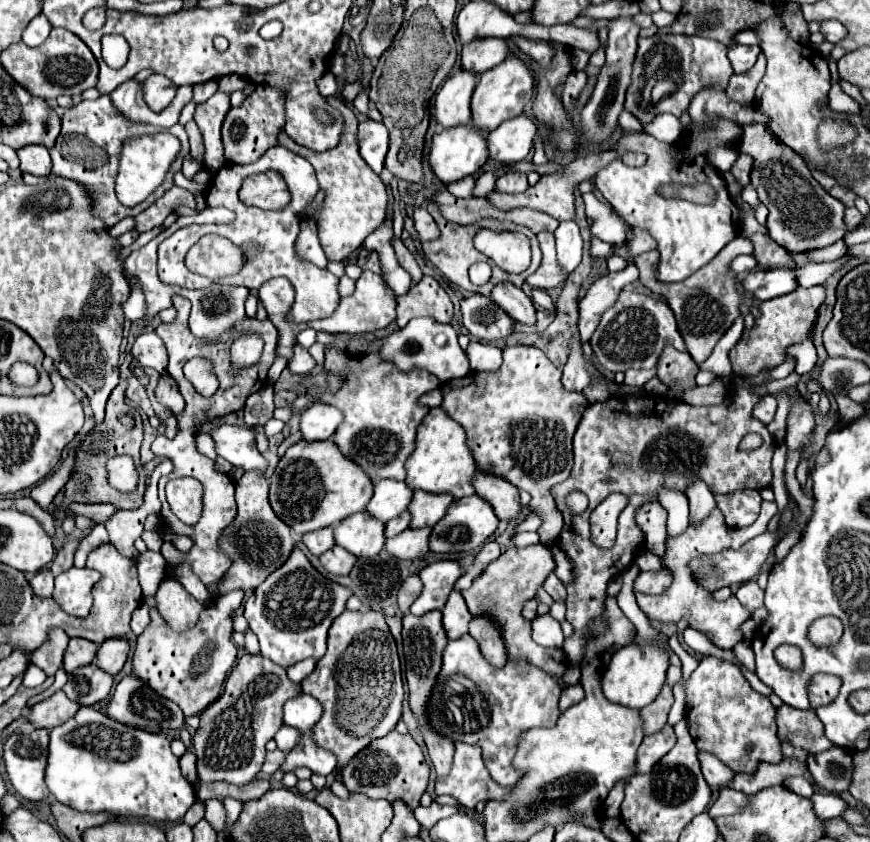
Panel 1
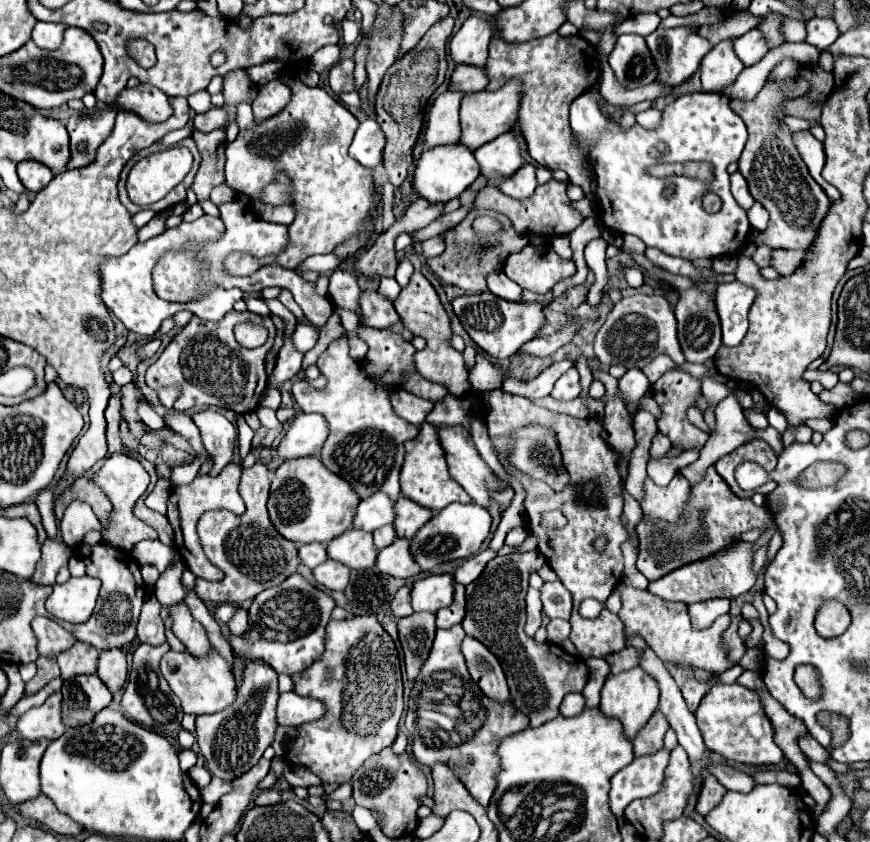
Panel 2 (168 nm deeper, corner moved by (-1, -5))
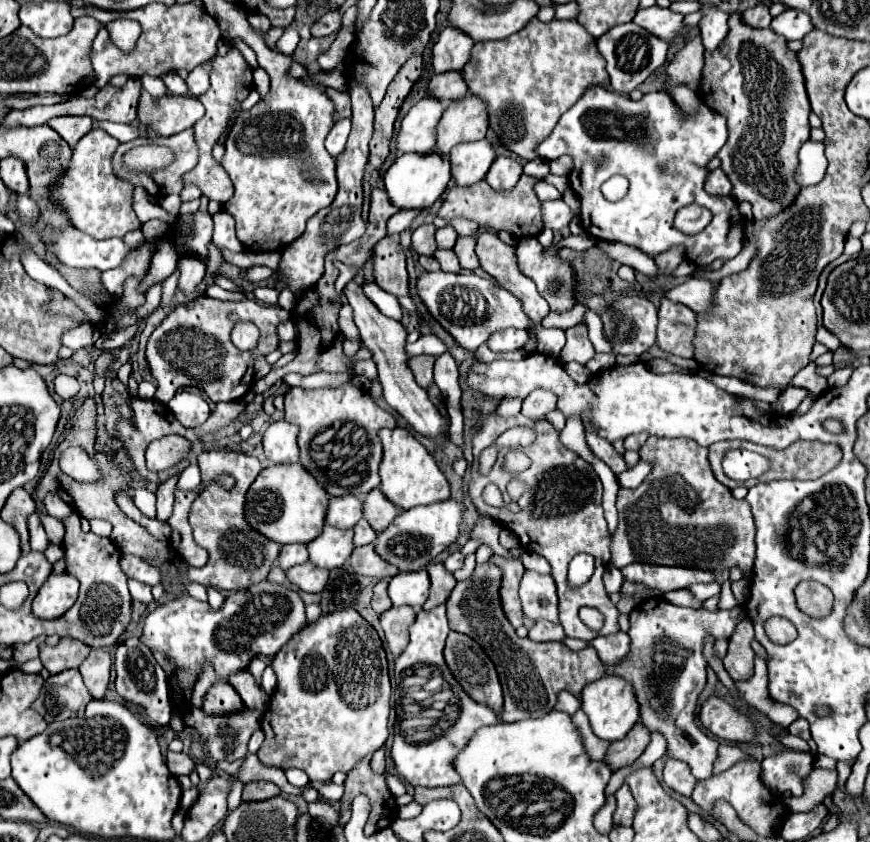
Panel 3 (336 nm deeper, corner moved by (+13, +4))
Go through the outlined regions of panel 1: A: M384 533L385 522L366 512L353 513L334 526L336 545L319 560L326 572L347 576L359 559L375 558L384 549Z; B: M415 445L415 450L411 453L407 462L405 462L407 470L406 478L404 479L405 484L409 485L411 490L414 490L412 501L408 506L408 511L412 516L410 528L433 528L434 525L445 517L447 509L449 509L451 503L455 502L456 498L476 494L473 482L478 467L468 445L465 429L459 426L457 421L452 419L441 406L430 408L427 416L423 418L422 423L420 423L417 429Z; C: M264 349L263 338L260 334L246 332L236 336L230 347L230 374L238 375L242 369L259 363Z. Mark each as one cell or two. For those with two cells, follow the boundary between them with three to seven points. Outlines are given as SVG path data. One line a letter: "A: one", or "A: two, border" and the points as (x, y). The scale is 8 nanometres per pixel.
A: two, border (336, 544), (345, 548), (358, 559)
B: two, border (414, 490), (420, 488), (434, 493), (445, 492), (450, 493), (455, 498)
C: one

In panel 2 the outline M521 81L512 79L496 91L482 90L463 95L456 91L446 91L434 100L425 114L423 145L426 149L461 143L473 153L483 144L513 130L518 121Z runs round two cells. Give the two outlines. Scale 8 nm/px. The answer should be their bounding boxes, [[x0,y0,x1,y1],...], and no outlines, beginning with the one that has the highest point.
[[459,79,521,153],[423,91,463,149]]

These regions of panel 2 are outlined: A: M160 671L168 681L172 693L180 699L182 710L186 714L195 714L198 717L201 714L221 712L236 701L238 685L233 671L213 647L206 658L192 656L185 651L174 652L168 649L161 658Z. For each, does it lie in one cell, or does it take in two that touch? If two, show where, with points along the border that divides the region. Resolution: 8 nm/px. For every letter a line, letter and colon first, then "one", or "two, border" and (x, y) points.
A: one

